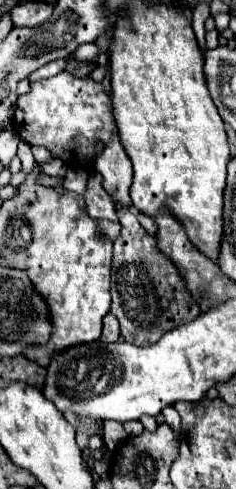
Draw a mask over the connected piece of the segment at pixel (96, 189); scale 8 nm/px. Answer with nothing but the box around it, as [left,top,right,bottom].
[86,172,116,222]

